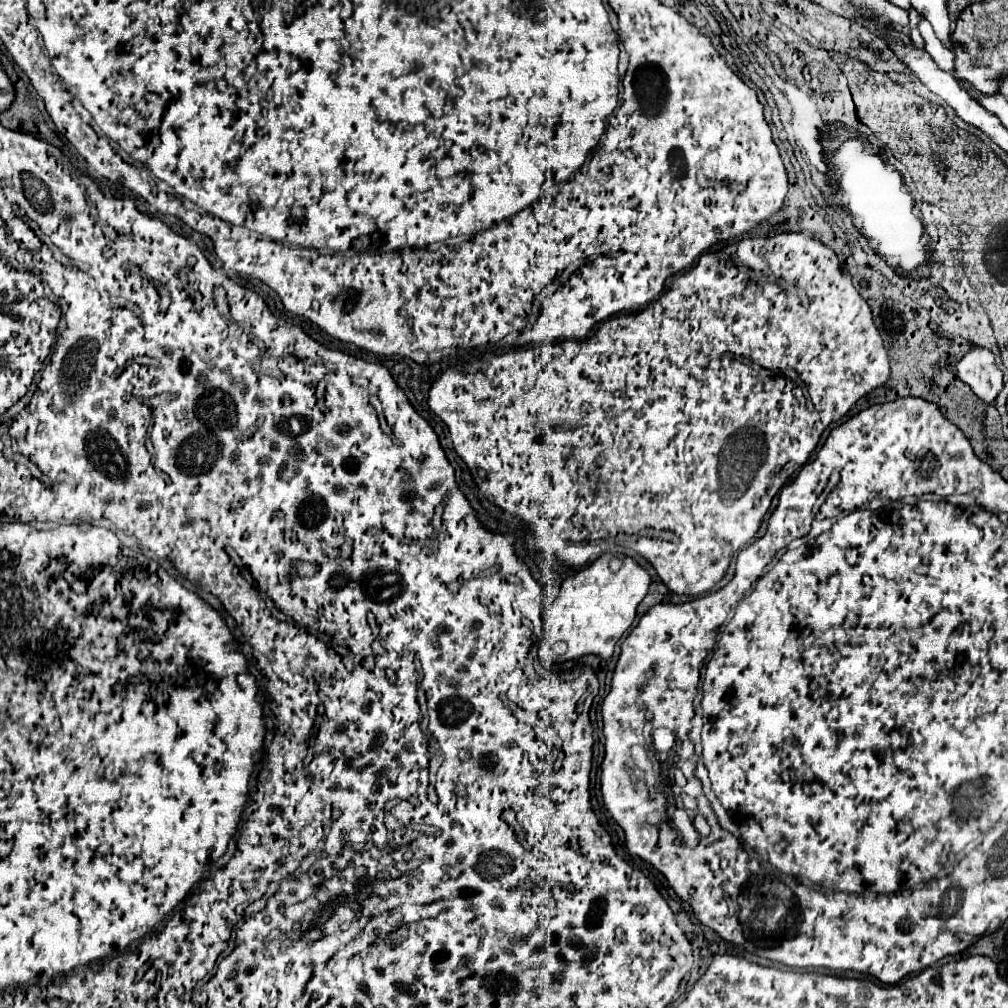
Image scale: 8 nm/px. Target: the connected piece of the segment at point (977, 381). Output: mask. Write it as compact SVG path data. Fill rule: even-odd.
M970 349L958 363L958 377L984 401L992 403L1002 389L1002 371L986 349Z

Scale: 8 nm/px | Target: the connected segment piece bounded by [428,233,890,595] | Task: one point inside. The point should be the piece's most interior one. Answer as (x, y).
(689, 416)

